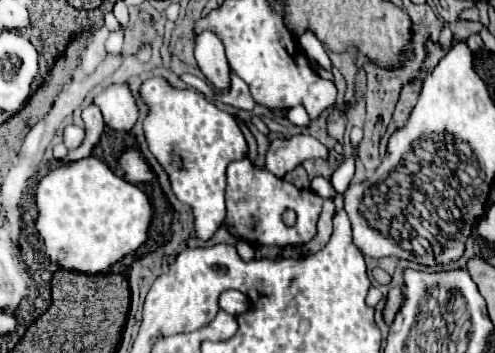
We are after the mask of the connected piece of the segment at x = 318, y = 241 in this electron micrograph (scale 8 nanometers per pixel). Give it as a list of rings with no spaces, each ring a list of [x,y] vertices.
[[[327,198],[325,204],[323,204],[323,212],[321,212],[319,224],[317,224],[317,236],[303,246],[303,254],[305,256],[315,254],[317,250],[321,250],[329,242],[331,232],[333,232],[333,214],[335,214],[335,204],[333,204],[331,198]]]

